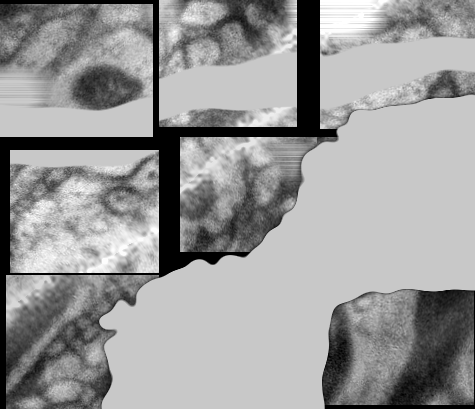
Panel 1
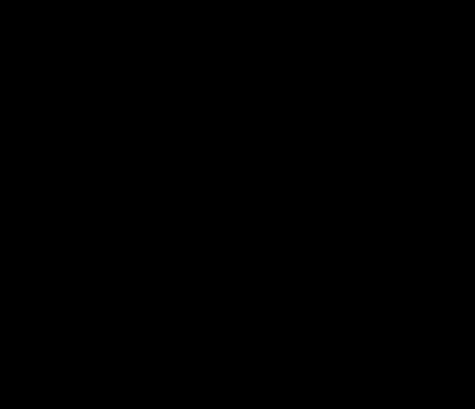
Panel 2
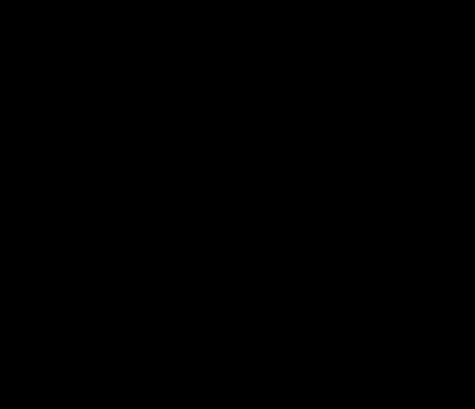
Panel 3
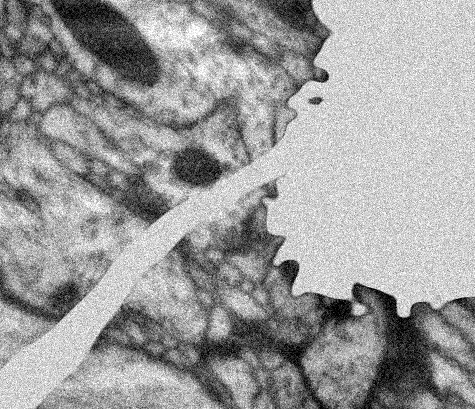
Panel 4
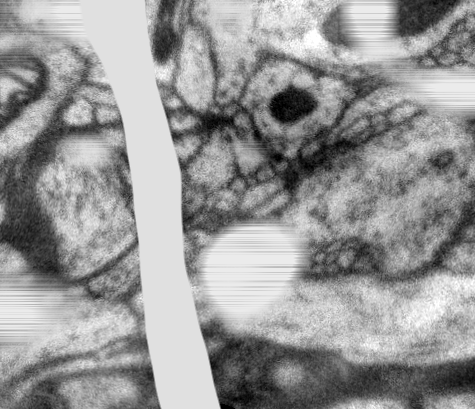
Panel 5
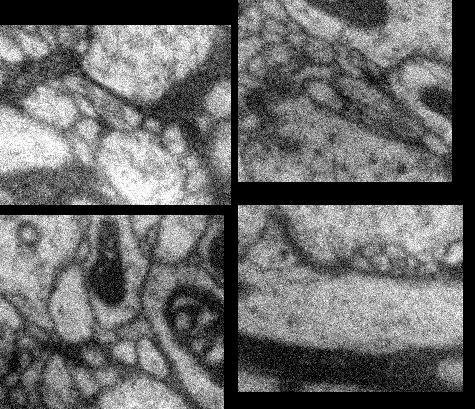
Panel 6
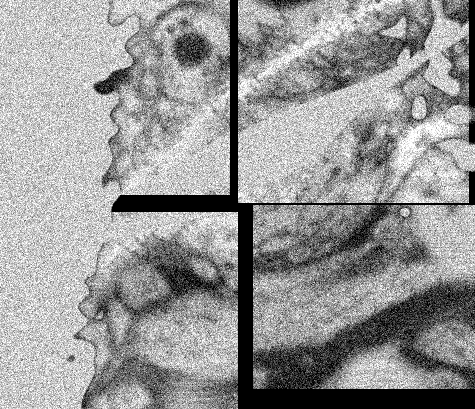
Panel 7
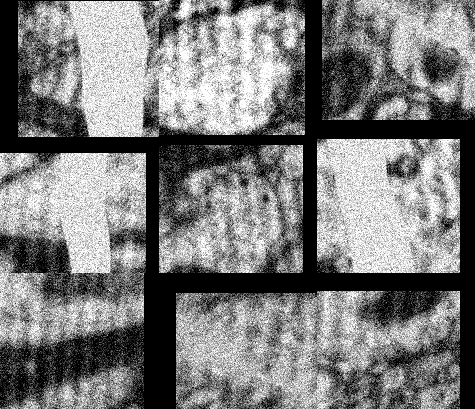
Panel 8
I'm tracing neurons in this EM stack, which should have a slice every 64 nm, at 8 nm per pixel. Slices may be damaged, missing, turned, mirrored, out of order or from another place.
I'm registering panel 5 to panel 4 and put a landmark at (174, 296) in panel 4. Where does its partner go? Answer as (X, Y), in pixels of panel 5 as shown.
(310, 214)

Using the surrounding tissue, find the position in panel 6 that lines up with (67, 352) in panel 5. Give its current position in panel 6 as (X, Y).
(139, 198)

